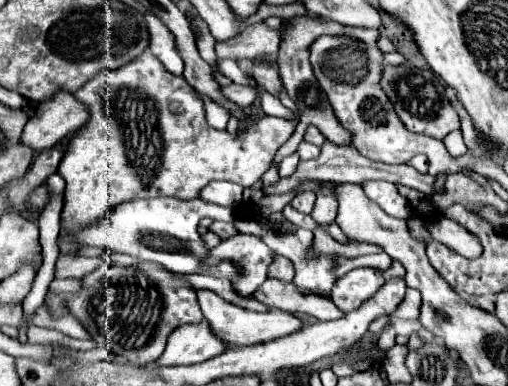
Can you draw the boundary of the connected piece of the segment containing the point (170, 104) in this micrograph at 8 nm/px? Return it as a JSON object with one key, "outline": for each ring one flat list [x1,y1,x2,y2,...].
{"outline":[[146,49,130,63,100,71,96,77,86,81,74,97,84,103,90,111,88,121,76,131,66,147,66,155,58,167,66,181,66,207,62,209,62,227,74,227,78,223,90,223,98,215,106,215,114,203,126,199,146,199,146,197,176,197,194,199,198,191,210,181,232,181,242,187,252,187,270,169,276,151,290,139,298,119,282,117,262,117,256,123,246,125,242,131,228,133,216,131,206,123,202,101,198,101,196,91,182,79,182,75,172,75,164,65]]}

